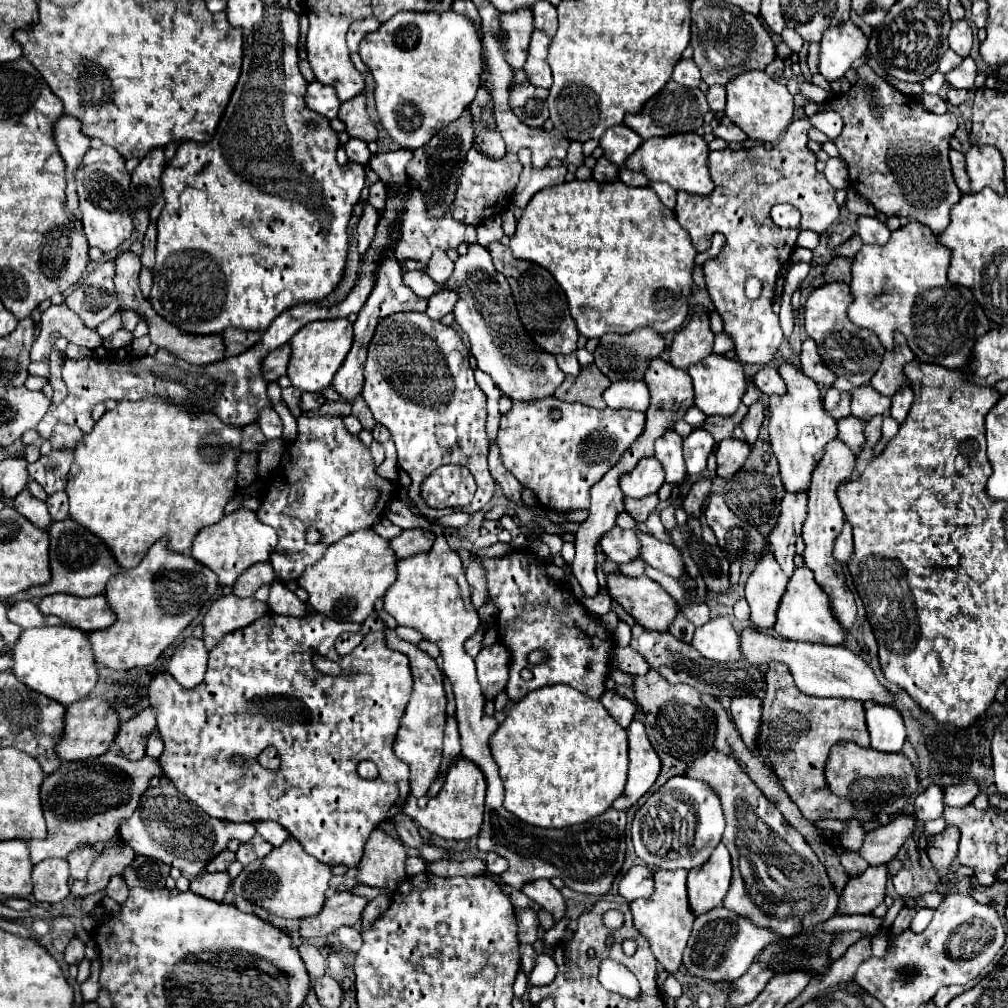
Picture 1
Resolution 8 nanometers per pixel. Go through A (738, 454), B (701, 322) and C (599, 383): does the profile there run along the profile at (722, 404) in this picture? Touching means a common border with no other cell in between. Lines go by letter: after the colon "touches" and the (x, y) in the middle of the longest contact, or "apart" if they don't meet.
A: apart
B: touches (699, 361)
C: apart

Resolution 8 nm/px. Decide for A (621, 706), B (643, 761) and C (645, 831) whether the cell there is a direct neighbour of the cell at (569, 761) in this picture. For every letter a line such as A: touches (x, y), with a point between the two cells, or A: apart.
A: touches (612, 716)
B: touches (627, 769)
C: apart

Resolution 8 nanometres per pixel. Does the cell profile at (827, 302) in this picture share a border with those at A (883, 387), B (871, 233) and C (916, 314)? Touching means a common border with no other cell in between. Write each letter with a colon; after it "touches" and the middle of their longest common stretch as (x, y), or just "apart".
A: touches (878, 368)
B: apart
C: touches (858, 324)

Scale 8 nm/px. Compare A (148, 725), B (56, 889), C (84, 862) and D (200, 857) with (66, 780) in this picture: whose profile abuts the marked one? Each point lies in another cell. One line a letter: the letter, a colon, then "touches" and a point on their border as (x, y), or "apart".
A: touches (128, 758)
B: touches (49, 858)
C: touches (78, 848)
D: touches (133, 813)

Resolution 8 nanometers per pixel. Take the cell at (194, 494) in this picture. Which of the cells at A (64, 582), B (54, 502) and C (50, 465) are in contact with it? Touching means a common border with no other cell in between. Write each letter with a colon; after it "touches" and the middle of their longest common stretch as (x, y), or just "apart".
A: touches (97, 536)
B: touches (68, 501)
C: touches (69, 469)

